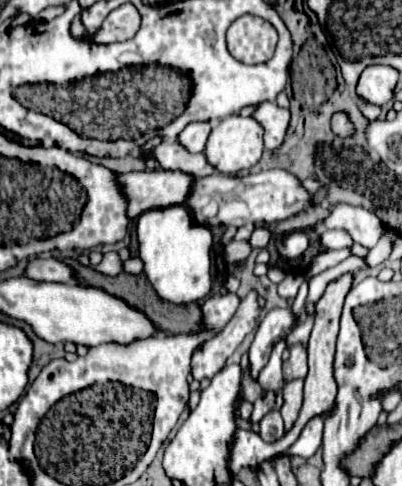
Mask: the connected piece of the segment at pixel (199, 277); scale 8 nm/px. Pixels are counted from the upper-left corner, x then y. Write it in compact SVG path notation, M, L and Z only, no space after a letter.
M183 205L145 211L145 215L137 219L137 241L139 257L145 263L145 275L161 299L185 305L201 301L210 294L213 235L209 227L195 223Z

